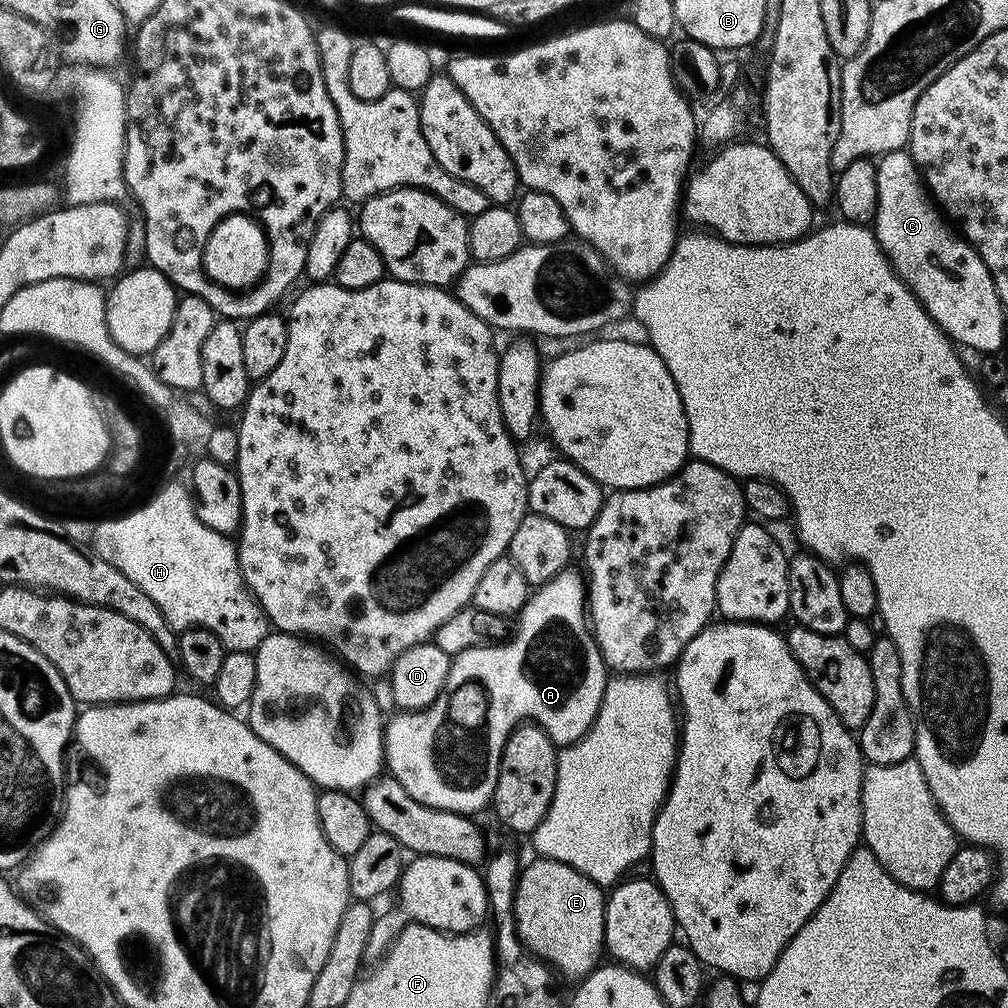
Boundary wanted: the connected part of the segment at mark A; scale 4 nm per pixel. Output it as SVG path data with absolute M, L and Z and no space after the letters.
M565 570L558 573L550 583L539 585L529 595L528 601L524 603L524 608L518 613L518 619L515 621L515 623L517 622L516 633L505 644L496 644L493 648L473 646L467 648L464 652L456 652L450 666L450 674L446 678L446 686L431 708L424 708L420 712L401 711L399 714L396 714L400 716L387 721L384 729L384 763L390 775L398 782L402 782L402 790L406 790L406 794L410 794L410 798L414 798L418 803L437 808L438 810L477 814L476 812L482 811L483 808L487 809L491 805L494 786L498 782L498 766L502 758L502 750L506 746L508 735L516 728L519 728L521 724L528 721L539 724L541 730L557 746L575 744L577 740L584 739L587 732L591 730L592 723L596 720L600 703L604 697L604 686L608 683L610 676L606 671L600 647L596 645L596 637L592 635L586 607L585 577L579 571L577 571L578 573L572 571Z

